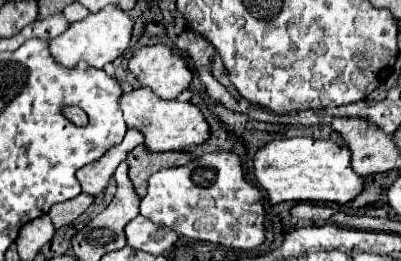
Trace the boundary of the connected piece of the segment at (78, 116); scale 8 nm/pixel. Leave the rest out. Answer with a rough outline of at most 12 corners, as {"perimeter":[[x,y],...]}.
{"perimeter":[[65,107],[64,116],[76,126],[86,126],[88,117],[79,107]]}

